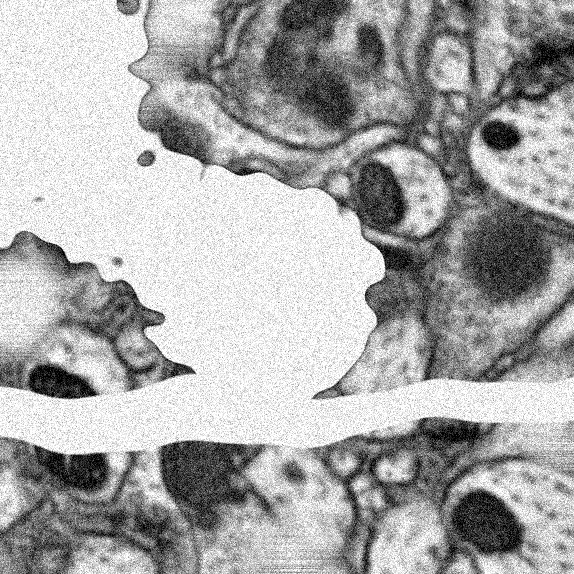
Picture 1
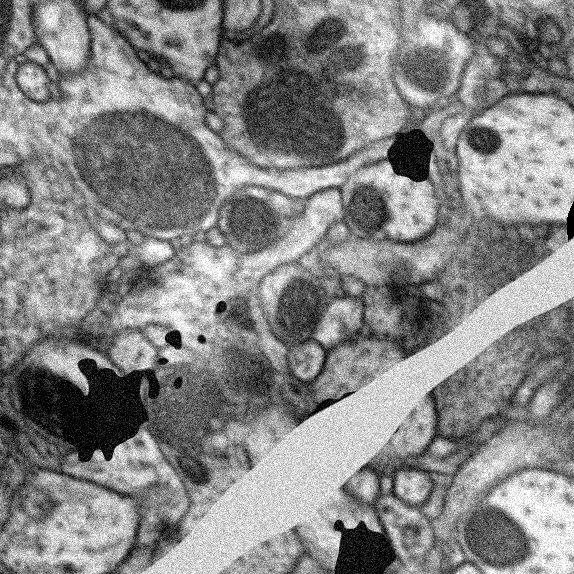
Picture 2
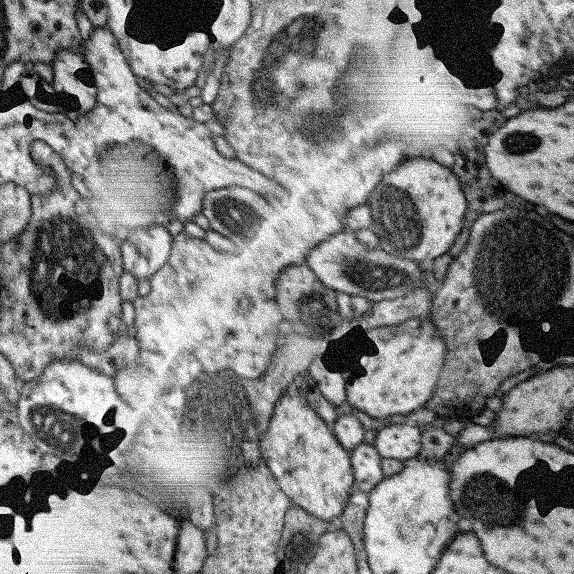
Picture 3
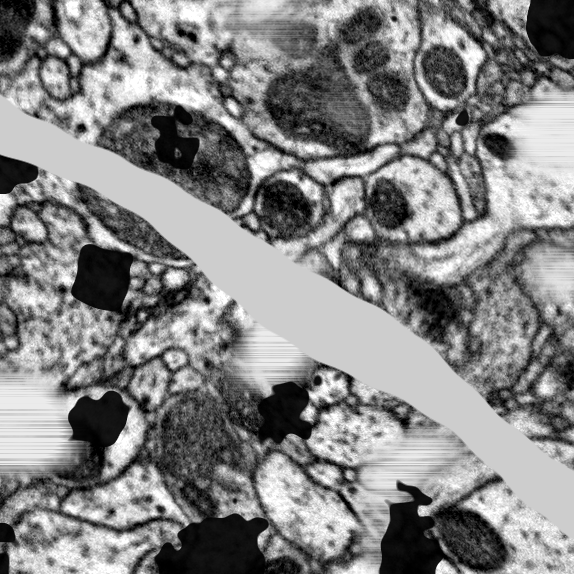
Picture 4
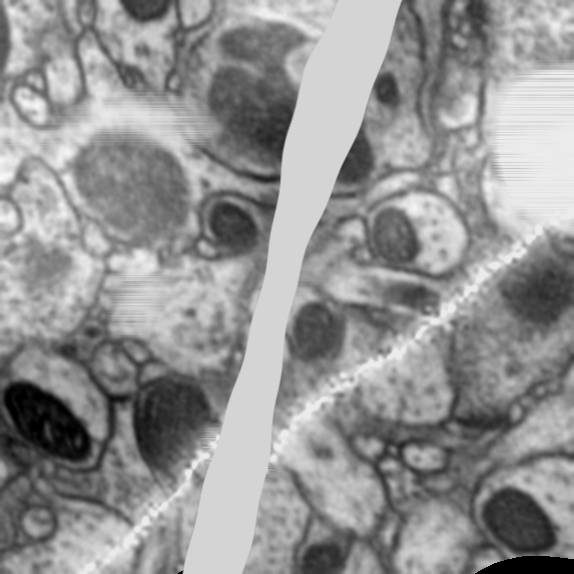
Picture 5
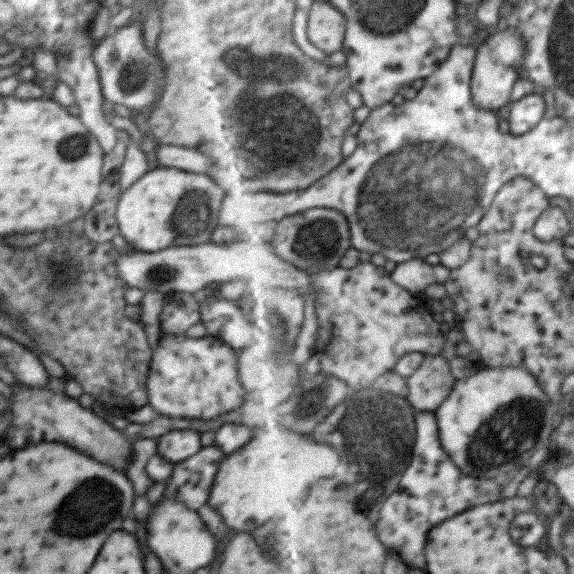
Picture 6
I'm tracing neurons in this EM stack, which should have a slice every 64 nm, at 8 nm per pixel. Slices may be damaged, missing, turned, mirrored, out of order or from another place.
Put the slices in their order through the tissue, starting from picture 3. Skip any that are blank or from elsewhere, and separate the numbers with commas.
3, 1, 5, 6, 2, 4

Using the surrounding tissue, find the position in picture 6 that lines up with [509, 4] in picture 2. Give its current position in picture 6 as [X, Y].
[51, 8]

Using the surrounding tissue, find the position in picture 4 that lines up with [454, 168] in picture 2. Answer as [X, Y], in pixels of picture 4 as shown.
[477, 171]

